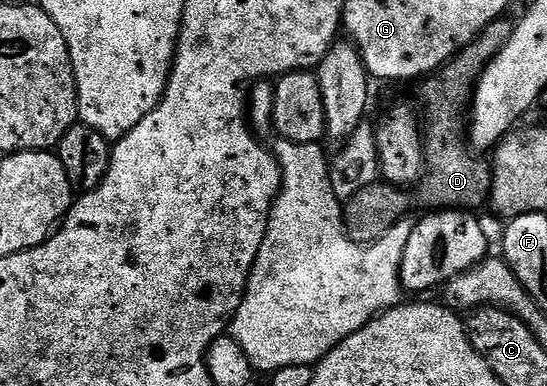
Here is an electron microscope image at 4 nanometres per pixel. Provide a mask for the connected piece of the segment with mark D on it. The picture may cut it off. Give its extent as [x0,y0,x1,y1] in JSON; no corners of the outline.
[416,17,514,213]

